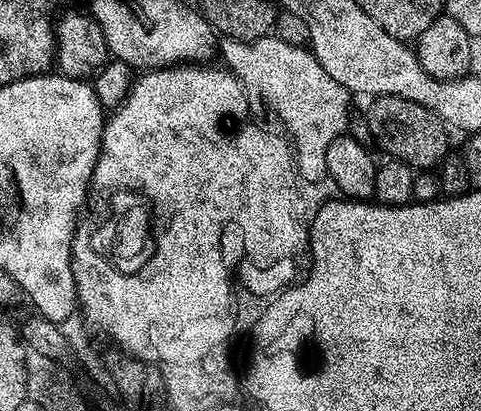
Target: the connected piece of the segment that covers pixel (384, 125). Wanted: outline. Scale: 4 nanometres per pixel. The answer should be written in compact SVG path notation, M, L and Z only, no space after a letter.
M376 96L365 110L371 131L370 139L380 144L388 157L405 163L414 170L431 170L443 163L448 155L447 132L442 120L434 116L425 106L409 102L400 96Z

